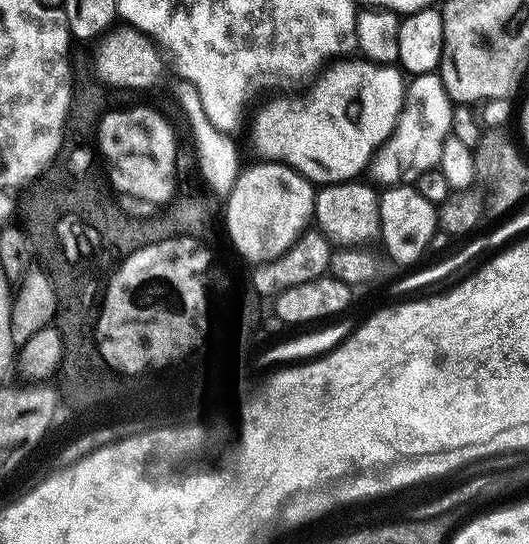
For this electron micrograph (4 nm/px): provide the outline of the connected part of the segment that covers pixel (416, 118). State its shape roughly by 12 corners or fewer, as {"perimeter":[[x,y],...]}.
{"perimeter":[[440,73],[414,75],[369,172],[398,185],[441,161],[455,104]]}

